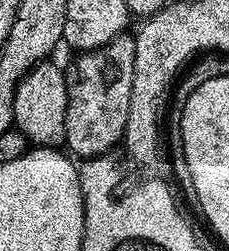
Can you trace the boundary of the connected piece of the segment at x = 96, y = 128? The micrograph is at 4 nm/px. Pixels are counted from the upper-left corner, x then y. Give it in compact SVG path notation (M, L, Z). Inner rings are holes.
M124 34L119 36L113 42L109 42L105 46L101 46L92 52L78 53L71 64L71 69L66 69L67 77L67 109L65 110L65 138L67 139L65 148L72 157L90 158L92 156L105 156L112 151L114 144L118 145L123 138L123 132L127 129L129 122L129 94L133 94L133 58L135 57L135 41L130 35Z

